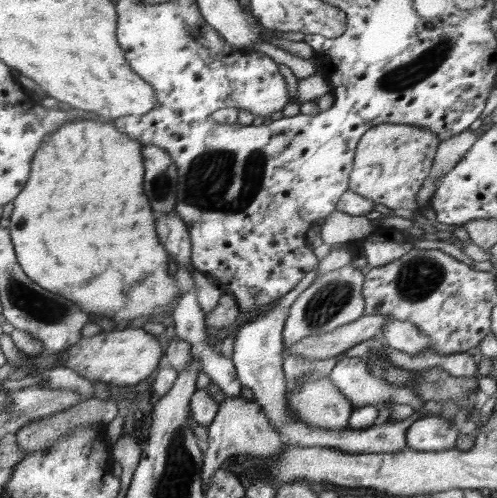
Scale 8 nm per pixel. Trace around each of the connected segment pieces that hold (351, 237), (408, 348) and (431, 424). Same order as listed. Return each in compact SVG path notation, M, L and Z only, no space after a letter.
M334 209L328 215L321 226L321 238L326 244L337 242L350 243L370 235L376 226L374 221L366 217L348 215L345 212Z
M392 316L386 317L388 319L380 329L386 346L410 356L415 356L419 352L429 351L428 336L421 333L412 322L401 321Z
M431 414L410 425L406 430L406 442L417 451L439 451L455 448L458 434L458 422L449 421L442 414Z

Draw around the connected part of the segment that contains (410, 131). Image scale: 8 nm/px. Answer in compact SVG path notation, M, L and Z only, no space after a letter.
M379 124L358 142L348 190L390 209L418 211L416 194L430 173L439 141L432 130L405 124Z

